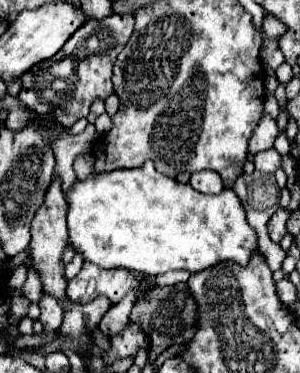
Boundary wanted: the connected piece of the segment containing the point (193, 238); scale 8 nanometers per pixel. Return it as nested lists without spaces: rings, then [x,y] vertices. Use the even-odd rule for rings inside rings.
[[[145,163],[141,169],[119,169],[77,181],[67,191],[67,203],[69,243],[75,251],[83,253],[87,261],[103,269],[127,267],[143,275],[161,275],[167,271],[199,273],[221,261],[235,261],[241,267],[247,267],[251,257],[259,253],[259,237],[247,223],[245,207],[233,189],[205,195],[195,191],[189,183],[179,183],[177,179],[159,173],[153,163]]]

